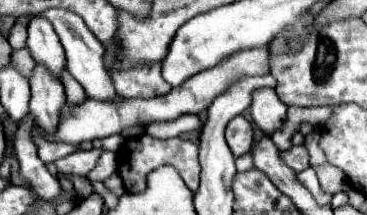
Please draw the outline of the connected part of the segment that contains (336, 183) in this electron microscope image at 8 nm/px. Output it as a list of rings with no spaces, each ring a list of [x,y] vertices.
[[[322,164],[320,168],[316,168],[316,174],[318,174],[322,190],[328,194],[336,194],[336,192],[351,189],[349,178],[332,164]]]

